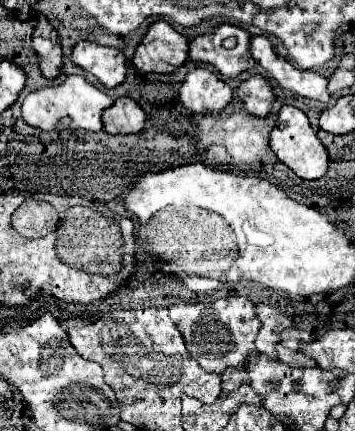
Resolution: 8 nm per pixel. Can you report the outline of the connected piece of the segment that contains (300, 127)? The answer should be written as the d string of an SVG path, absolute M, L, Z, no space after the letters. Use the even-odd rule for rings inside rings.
M285 104L279 114L277 114L277 124L275 128L271 130L269 134L269 144L271 144L271 150L275 152L275 156L285 164L289 166L299 178L303 180L317 180L325 174L327 170L327 162L329 162L329 156L325 152L325 146L319 142L319 138L315 136L307 116L295 108L295 106L289 106Z

